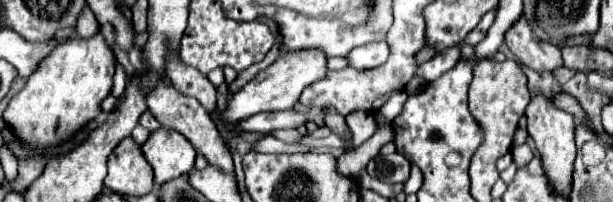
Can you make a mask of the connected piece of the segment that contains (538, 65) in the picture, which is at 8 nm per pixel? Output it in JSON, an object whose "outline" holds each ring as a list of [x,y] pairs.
{"outline":[[[524,17],[506,33],[506,45],[518,63],[534,71],[556,71],[564,65],[560,47],[536,37]]]}

